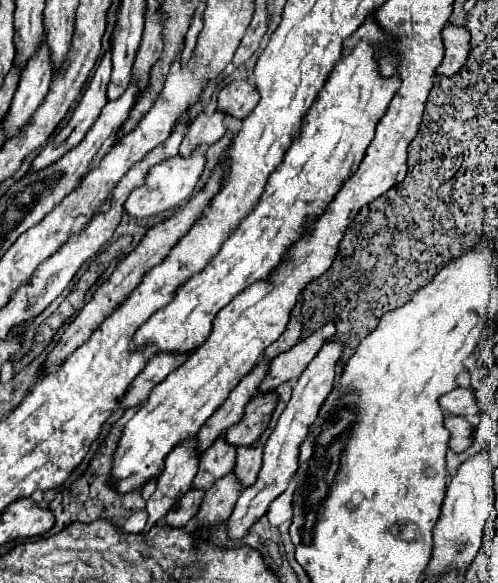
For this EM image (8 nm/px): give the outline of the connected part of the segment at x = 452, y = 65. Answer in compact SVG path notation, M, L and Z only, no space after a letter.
M447 25L441 33L445 45L445 57L437 69L439 75L453 77L467 61L469 55L469 31L459 25Z

